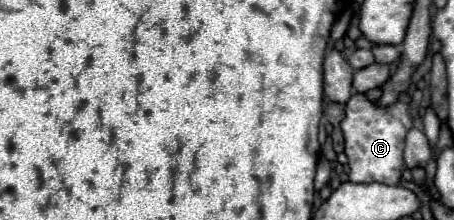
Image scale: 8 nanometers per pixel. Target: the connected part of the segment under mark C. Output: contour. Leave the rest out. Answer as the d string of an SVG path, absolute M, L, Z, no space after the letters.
M353 93L353 97L347 101L345 119L341 123L345 135L345 155L349 157L349 181L397 185L401 181L401 171L405 167L405 135L411 127L413 119L409 115L409 105L405 101L381 107L375 101L369 101L365 93Z

